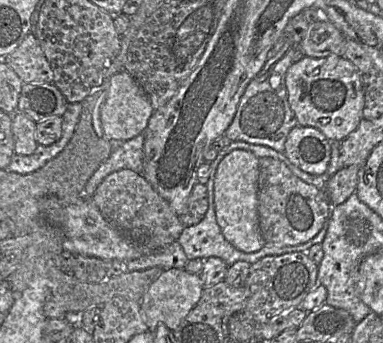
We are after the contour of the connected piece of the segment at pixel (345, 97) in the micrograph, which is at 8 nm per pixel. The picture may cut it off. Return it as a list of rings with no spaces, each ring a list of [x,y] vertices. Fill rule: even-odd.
[[[339,55],[324,58],[305,56],[288,68],[285,84],[288,101],[300,126],[314,127],[332,142],[341,142],[359,125],[365,105],[362,74]]]

